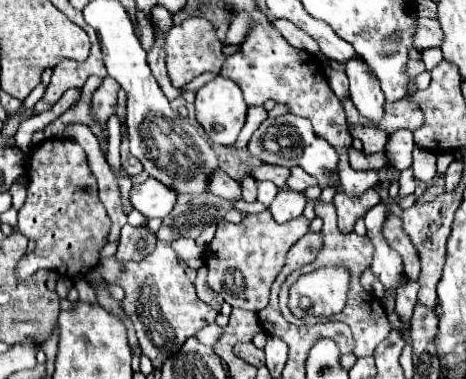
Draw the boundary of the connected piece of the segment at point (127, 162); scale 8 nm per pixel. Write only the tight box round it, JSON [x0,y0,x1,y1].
[120,141,142,177]

